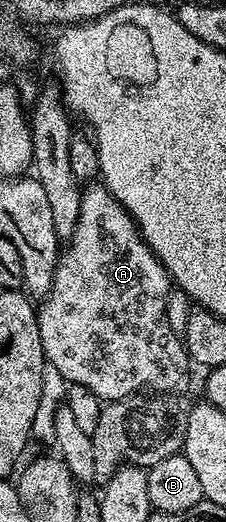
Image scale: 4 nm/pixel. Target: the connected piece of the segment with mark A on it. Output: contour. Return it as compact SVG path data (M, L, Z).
M89 185L81 192L81 204L79 205L79 225L75 225L75 233L64 244L63 250L57 257L57 268L51 289L40 300L37 307L37 324L39 325L39 337L43 341L43 353L45 362L50 368L53 367L66 379L66 384L75 387L86 387L95 393L102 401L112 401L115 399L128 399L140 387L145 387L148 383L161 383L160 390L165 393L180 392L180 387L189 379L189 367L191 360L185 352L185 344L182 336L176 335L167 325L167 301L171 290L171 280L167 269L153 255L144 239L141 238L141 230L138 229L136 221L129 216L127 209L119 205L117 198L103 185Z

